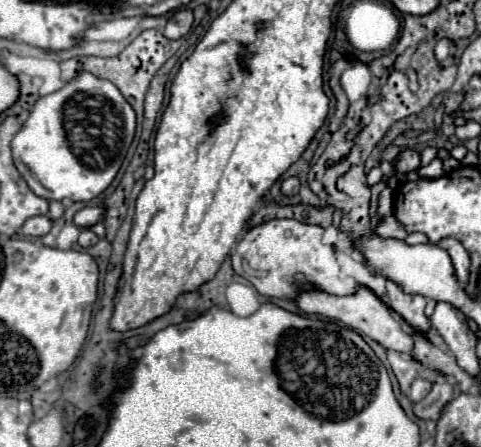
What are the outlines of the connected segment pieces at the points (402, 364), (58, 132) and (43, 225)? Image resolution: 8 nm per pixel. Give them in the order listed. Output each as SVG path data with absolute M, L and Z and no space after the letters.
M389 350L389 352L387 352L387 358L389 358L389 364L391 364L391 368L393 368L393 374L397 376L399 384L401 384L401 392L403 392L403 394L409 394L409 386L411 386L413 378L417 376L417 366L415 366L415 362L411 362L409 358L401 356L401 354L395 352L395 350Z
M79 72L57 92L41 96L23 128L15 134L11 148L13 160L29 188L45 200L71 200L71 202L89 202L99 196L119 172L129 144L135 134L135 112L131 104L123 98L119 88L109 80L97 78L89 72Z
M33 216L23 224L21 234L39 238L39 236L45 236L51 230L51 226L53 226L53 222L49 220L49 216Z

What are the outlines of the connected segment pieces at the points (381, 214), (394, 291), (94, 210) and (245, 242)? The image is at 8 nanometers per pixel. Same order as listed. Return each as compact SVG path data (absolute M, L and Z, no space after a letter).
M387 186L381 194L379 194L379 200L377 200L377 220L383 220L385 216L392 215L394 213L394 194L393 190Z
M387 282L387 298L391 308L403 316L403 320L413 326L419 332L427 332L431 328L429 318L425 316L425 298L419 298L419 294L403 294L399 286L393 282Z
M87 206L87 208L81 208L81 210L75 214L73 222L75 222L77 226L91 226L91 224L99 222L101 218L103 218L103 208L101 208L101 206Z
M275 220L263 226L251 228L231 252L233 270L249 280L259 294L269 298L297 300L301 292L321 290L335 296L355 294L359 282L355 278L343 276L335 260L335 248L321 242L323 228L307 226L295 220Z

